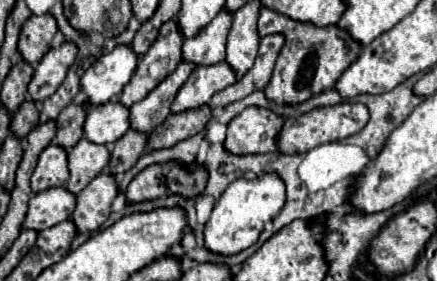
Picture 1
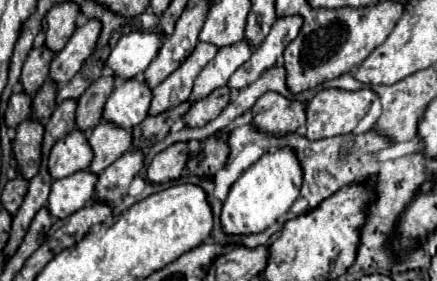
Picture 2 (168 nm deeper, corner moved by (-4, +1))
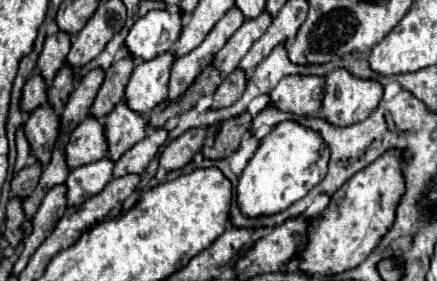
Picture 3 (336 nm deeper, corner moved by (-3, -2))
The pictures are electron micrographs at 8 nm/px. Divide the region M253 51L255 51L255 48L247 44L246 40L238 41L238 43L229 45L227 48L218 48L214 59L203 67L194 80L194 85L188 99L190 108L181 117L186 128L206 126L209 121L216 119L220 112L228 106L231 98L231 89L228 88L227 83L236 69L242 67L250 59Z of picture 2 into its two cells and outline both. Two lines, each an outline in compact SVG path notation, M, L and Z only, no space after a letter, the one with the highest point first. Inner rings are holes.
M246 40L238 41L227 48L218 48L214 59L196 76L188 102L194 103L219 87L227 86L232 74L250 59L253 51L255 48L247 44Z
M228 86L219 87L210 95L190 103L190 108L181 117L186 128L201 128L209 121L216 119L220 112L226 108L231 98L231 89Z

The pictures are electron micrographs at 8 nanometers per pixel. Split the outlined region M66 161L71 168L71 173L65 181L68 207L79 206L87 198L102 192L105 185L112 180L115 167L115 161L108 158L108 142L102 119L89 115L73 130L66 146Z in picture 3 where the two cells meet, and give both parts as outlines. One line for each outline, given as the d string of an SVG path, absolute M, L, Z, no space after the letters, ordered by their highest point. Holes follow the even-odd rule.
M87 116L70 134L66 146L66 161L69 168L91 164L108 156L106 129L102 119Z
M105 156L101 160L72 168L65 184L67 186L67 203L70 206L79 206L102 192L105 185L113 178L115 161Z

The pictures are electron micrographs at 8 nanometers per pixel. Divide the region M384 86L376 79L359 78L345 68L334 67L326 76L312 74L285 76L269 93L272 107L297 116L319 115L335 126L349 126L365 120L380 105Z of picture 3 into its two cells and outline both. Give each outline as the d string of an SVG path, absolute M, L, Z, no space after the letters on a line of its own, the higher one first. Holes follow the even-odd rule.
M334 67L326 74L326 93L322 102L319 117L328 120L335 126L349 126L365 120L380 105L384 86L376 79L359 78L345 68Z
M312 74L285 76L269 93L272 107L297 116L318 115L326 93L326 76Z

